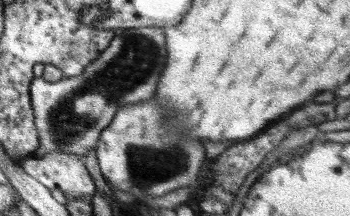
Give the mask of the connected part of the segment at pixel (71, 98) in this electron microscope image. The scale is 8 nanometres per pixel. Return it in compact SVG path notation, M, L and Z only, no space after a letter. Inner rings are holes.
M159 27L124 30L110 46L83 70L80 76L51 82L34 77L30 85L34 126L41 146L32 155L37 159L54 151L85 156L98 145L101 133L124 105L143 103L153 97L157 79L163 71L165 31Z

